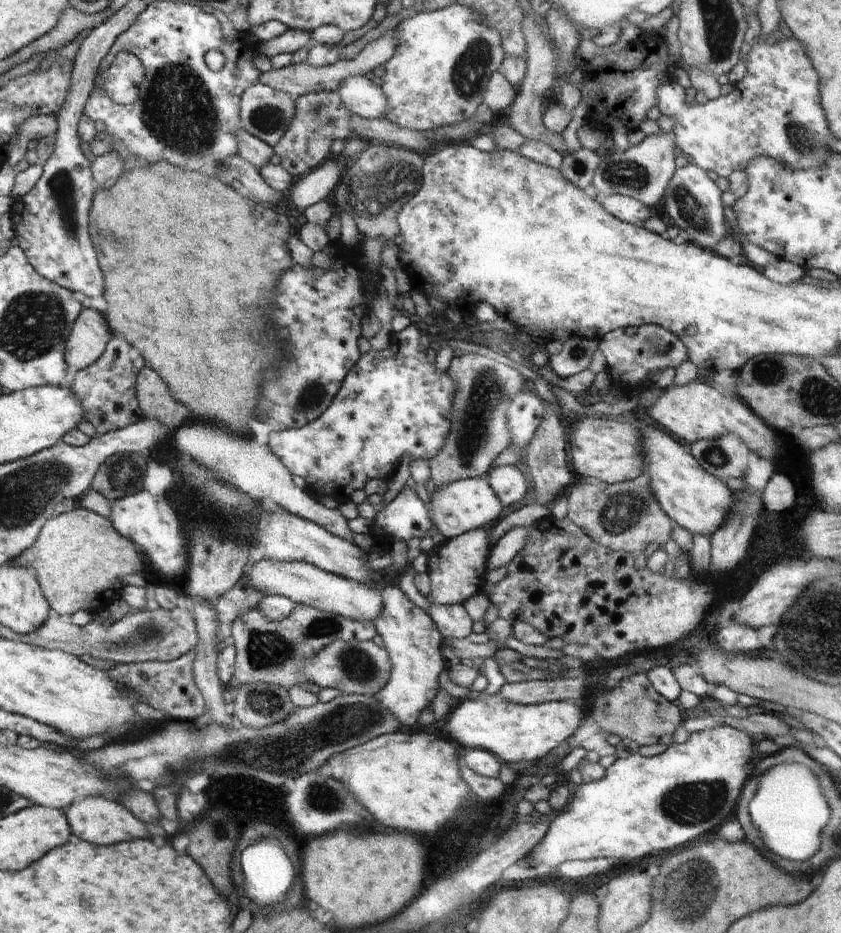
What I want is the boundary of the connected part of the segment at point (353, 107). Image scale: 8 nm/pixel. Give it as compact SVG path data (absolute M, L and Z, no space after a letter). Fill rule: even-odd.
M370 75L350 76L338 88L340 102L351 114L372 120L384 117L387 98L381 87L377 86Z

